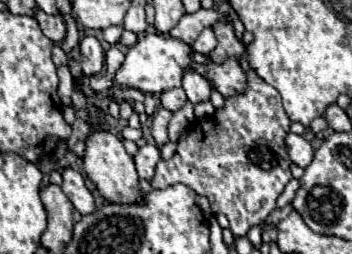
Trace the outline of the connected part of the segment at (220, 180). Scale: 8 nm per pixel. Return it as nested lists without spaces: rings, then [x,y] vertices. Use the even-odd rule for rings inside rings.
[[[226,19],[214,23],[218,45],[210,51],[212,63],[222,63],[230,57],[240,61],[246,73],[244,93],[226,97],[224,107],[204,121],[188,129],[188,135],[178,141],[176,155],[168,161],[156,163],[156,173],[150,181],[154,189],[184,183],[196,195],[206,195],[214,213],[224,213],[230,221],[230,231],[238,237],[246,235],[250,227],[260,225],[274,209],[276,199],[292,179],[290,157],[284,147],[284,137],[290,131],[290,119],[282,107],[280,93],[270,87],[246,61],[246,45],[236,37],[234,25]]]

